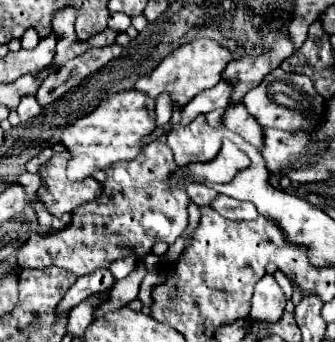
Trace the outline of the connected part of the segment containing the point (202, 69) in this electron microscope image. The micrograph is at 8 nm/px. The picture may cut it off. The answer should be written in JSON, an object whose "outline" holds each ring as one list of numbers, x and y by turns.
{"outline":[[195,39,191,43,185,43,181,47,177,47,171,55,167,55,149,75,141,77,135,83,135,89,157,97,159,93,169,93,179,105,187,105,197,93,211,89,213,85,217,85,221,81,221,73,223,67,227,67,227,63,233,59,231,51,223,45,219,45,213,39]]}

